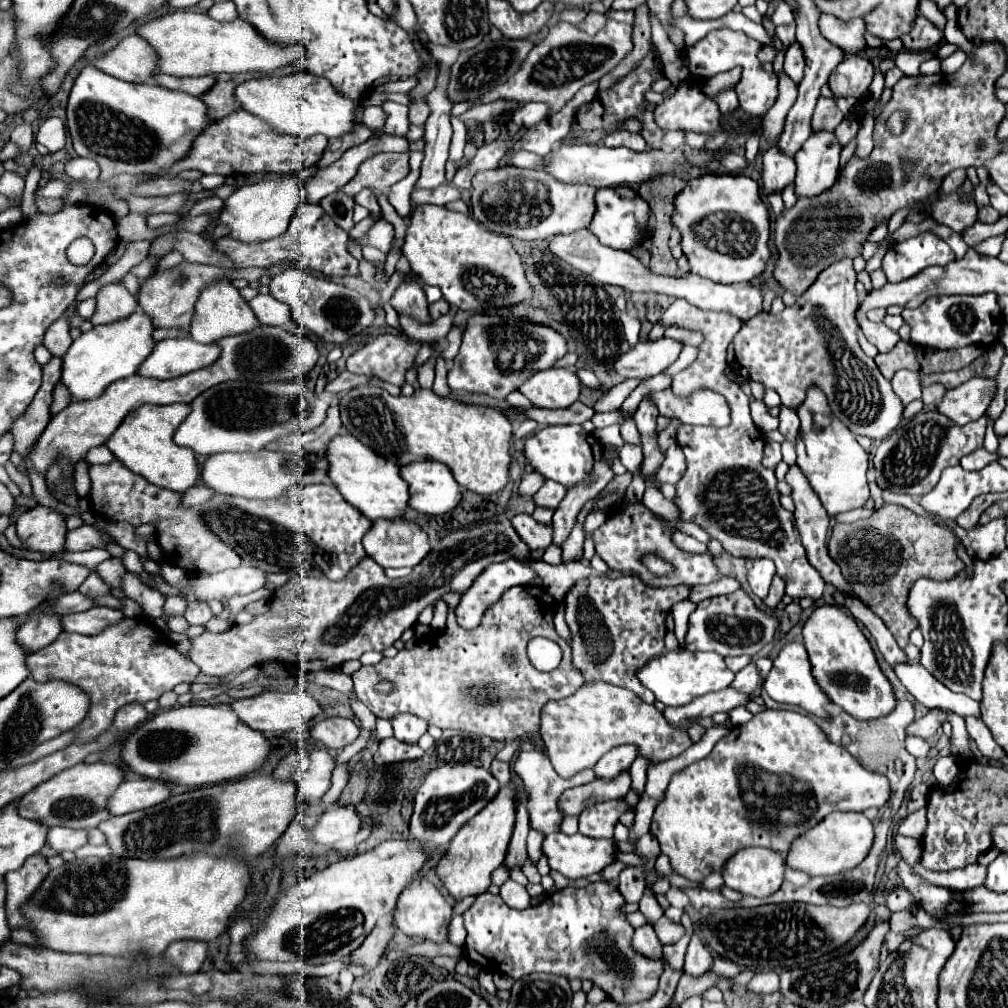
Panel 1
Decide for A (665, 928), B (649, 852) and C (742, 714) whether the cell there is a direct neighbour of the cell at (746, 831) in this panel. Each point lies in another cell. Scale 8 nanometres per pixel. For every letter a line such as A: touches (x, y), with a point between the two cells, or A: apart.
A: apart
B: touches (657, 840)
C: touches (743, 723)

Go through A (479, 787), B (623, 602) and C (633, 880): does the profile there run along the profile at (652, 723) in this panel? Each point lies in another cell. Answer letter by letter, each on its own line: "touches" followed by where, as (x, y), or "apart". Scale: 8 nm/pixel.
A: apart
B: touches (620, 687)
C: apart

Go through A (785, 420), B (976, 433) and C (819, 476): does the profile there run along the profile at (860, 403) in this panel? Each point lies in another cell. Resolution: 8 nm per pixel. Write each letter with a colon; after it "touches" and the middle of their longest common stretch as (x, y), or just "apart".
A: touches (788, 406)
B: touches (891, 431)
C: touches (829, 406)

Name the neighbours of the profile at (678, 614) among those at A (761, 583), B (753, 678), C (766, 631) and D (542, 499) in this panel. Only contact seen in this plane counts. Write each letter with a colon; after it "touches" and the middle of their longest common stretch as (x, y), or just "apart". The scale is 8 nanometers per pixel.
A: apart
B: apart
C: touches (687, 627)
D: apart

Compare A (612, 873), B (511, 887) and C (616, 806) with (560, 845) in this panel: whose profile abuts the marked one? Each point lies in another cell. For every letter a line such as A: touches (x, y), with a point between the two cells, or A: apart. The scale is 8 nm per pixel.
A: touches (607, 866)
B: apart
C: touches (595, 837)

